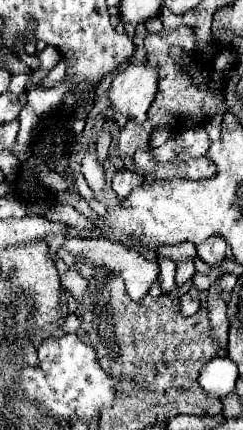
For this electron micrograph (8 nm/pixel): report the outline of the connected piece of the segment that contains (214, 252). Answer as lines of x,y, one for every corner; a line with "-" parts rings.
211,236
211,238
207,238
207,242
203,242
203,244
197,246
197,256
203,262
215,266
215,264
219,264
225,258
225,254
227,254
225,250
227,250
227,244
223,242
223,238

